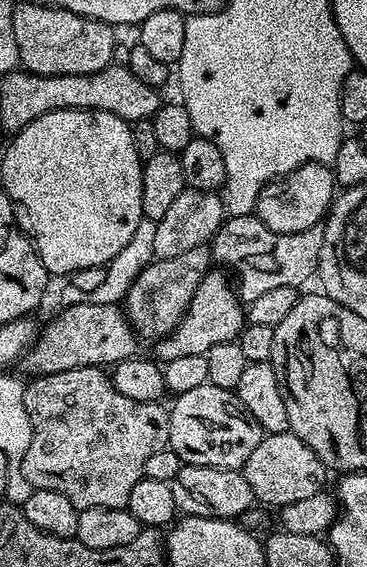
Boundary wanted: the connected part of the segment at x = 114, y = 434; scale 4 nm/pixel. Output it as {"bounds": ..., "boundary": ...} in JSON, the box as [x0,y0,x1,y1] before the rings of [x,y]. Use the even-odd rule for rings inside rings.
{"bounds":[22,367,170,512],"boundary":[[[79,367],[62,373],[33,378],[24,388],[24,400],[26,401],[26,413],[30,417],[32,436],[30,437],[30,449],[26,449],[26,457],[22,461],[22,473],[34,489],[54,489],[54,493],[62,493],[62,497],[67,497],[70,500],[70,505],[74,505],[79,512],[95,507],[102,509],[127,508],[130,501],[130,489],[134,489],[134,485],[138,485],[138,481],[144,478],[147,459],[153,453],[158,453],[158,449],[168,446],[170,437],[169,408],[160,401],[155,403],[130,401],[130,397],[126,397],[124,394],[118,393],[118,389],[114,389],[111,374],[98,367]]]}

